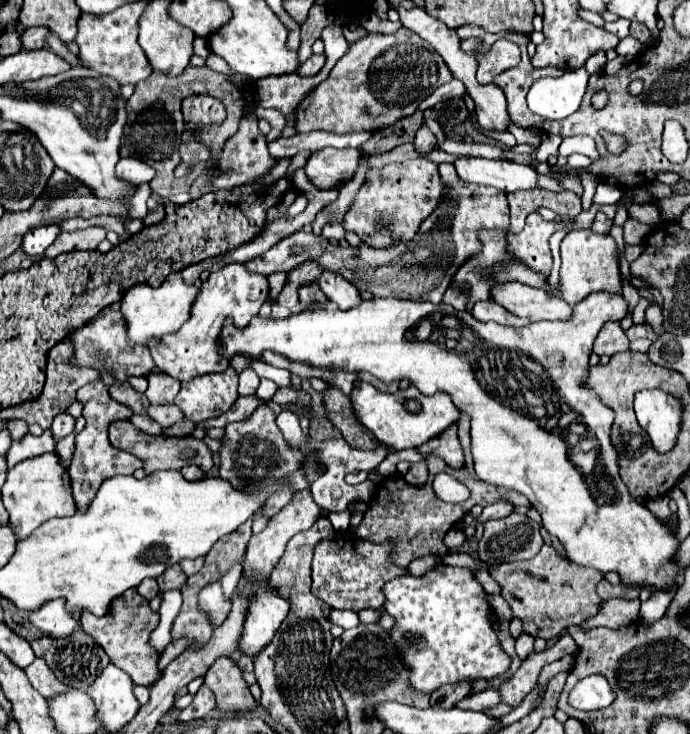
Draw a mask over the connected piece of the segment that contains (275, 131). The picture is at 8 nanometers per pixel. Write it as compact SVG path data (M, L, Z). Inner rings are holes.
M257 107L257 109L255 109L255 115L257 115L257 117L267 119L267 121L269 121L269 125L271 125L271 131L269 131L269 135L267 135L267 141L277 139L277 137L281 135L283 127L287 125L285 117L283 117L279 111L275 111L275 109L263 109L263 107Z

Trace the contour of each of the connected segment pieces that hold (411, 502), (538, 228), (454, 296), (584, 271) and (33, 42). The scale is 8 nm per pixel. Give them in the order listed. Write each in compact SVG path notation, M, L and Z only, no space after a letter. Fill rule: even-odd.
M461 415L461 419L459 419L459 441L461 441L461 447L463 447L463 453L465 453L465 459L467 459L463 469L455 471L443 459L437 459L437 457L431 455L431 457L427 457L429 479L427 479L425 485L413 487L409 483L403 483L403 479L399 475L393 475L393 477L385 479L379 485L379 495L373 497L373 503L371 503L369 511L365 513L361 525L359 525L359 537L361 539L373 541L373 543L383 543L383 541L393 543L393 561L399 567L407 567L411 561L415 561L423 555L441 555L441 557L447 555L449 549L443 543L445 533L453 525L457 525L471 511L473 505L485 507L485 505L491 505L499 499L507 499L507 495L509 495L509 489L493 487L493 485L477 479L475 469L473 469L473 459L471 459L471 453L469 453L469 421L471 421L469 415ZM439 471L455 475L455 479L459 479L459 481L469 481L471 497L465 503L455 503L455 505L441 501L431 487L431 481Z
M531 213L527 217L527 225L521 233L507 235L509 241L509 251L513 257L531 269L549 275L551 271L551 249L549 249L549 237L559 231L569 227L571 219L559 217L557 223L545 221L539 213Z
M449 287L449 289L445 291L445 295L443 295L441 303L445 303L445 305L451 305L451 307L455 307L455 309L465 309L467 297L463 295L461 287L459 287L459 289L457 289L457 287Z
M575 231L569 233L561 241L561 297L575 305L583 301L591 291L609 291L621 293L623 277L619 271L619 257L617 257L617 243L607 235L599 235L593 231Z
M31 27L25 31L25 35L21 35L21 45L23 49L43 49L45 47L45 37L49 35L51 31L45 29L45 27Z

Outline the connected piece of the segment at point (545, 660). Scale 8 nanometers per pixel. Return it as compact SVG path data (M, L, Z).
M563 633L563 637L557 639L555 645L543 649L543 651L531 651L523 661L521 667L499 687L501 701L509 707L519 707L521 701L535 689L537 677L541 669L565 655L573 655L577 651L577 643L569 633Z

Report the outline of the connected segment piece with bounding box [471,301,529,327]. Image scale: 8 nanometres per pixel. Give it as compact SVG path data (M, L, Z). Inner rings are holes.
M481 301L481 303L475 303L471 315L477 319L477 321L495 321L499 325L511 325L511 327L523 327L529 323L529 319L519 319L519 317L513 317L505 307L501 307L499 303L495 301Z

